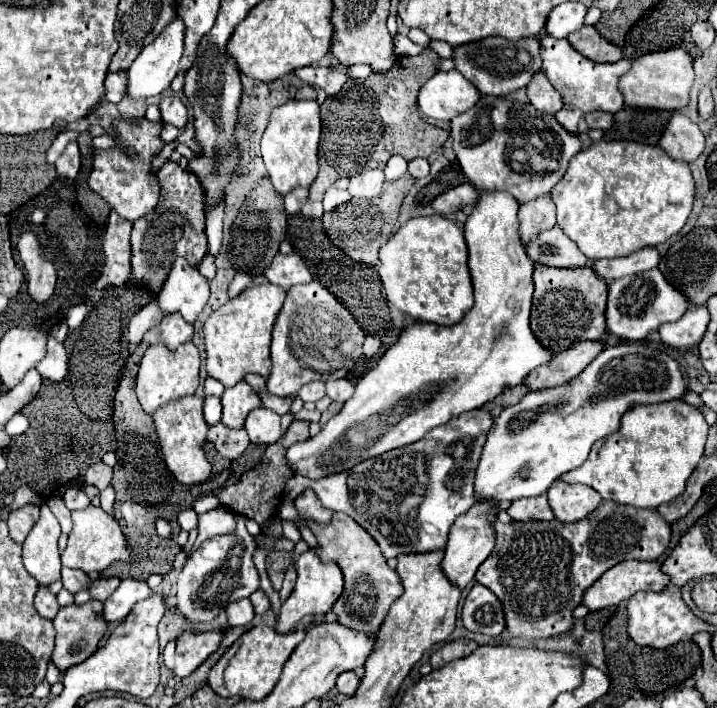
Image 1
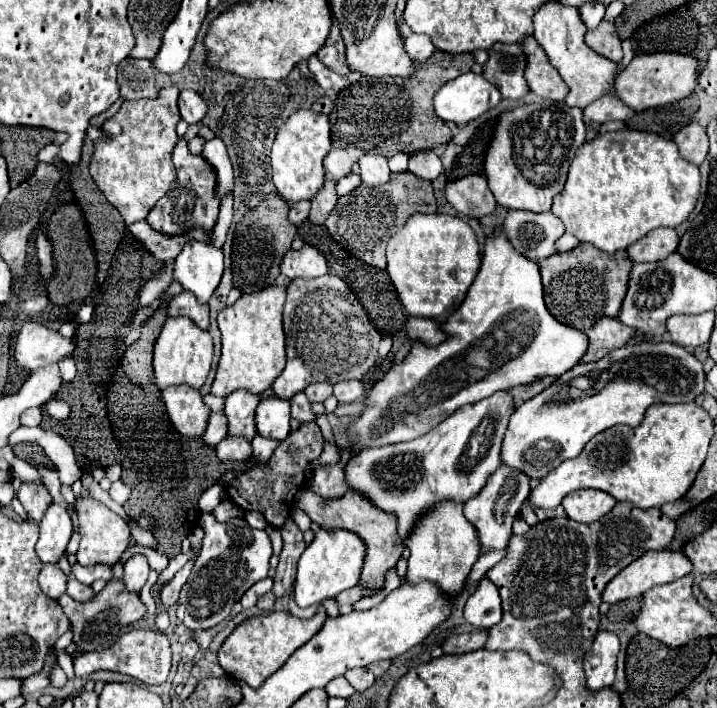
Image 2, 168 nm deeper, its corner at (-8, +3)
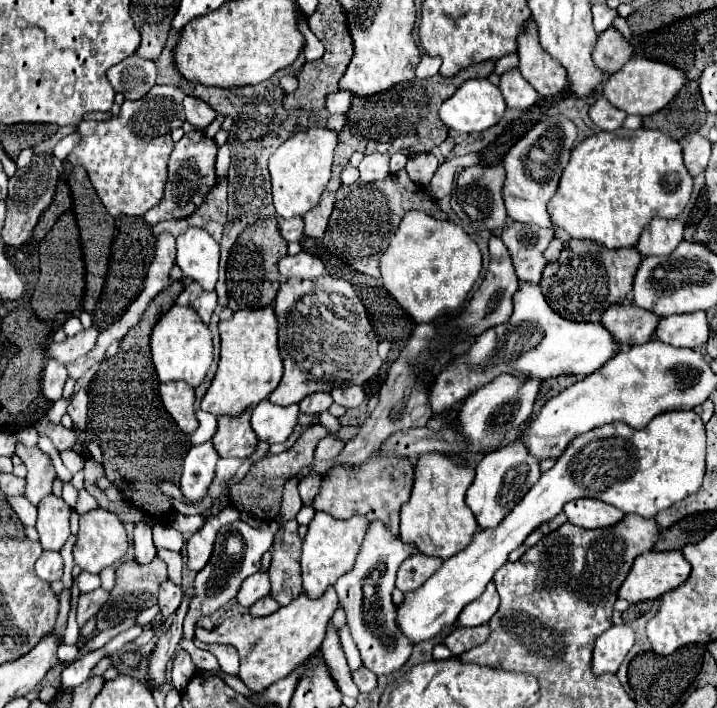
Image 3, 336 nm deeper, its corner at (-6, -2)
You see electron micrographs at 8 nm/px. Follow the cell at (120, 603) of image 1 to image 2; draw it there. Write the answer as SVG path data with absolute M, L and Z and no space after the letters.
M134 555L124 565L124 585L130 593L140 593L148 581L148 561L144 555Z

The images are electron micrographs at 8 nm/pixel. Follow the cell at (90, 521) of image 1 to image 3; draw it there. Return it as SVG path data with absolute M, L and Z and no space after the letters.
M94 508L90 512L80 514L80 530L78 530L78 540L72 548L74 562L92 574L98 574L102 568L116 564L118 560L124 558L128 550L128 538L122 522L116 518L116 514L104 510L104 508Z

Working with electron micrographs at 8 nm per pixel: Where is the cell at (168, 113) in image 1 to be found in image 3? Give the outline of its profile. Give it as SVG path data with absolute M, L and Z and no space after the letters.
M194 96L184 98L184 108L186 108L186 120L198 130L208 128L216 118L216 110L208 106L204 100L198 100Z

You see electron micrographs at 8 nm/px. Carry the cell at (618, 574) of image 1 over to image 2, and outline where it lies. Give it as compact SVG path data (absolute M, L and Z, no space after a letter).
M664 549L664 551L646 551L642 557L638 557L628 567L624 567L622 573L618 573L608 583L608 589L604 589L604 593L602 593L602 601L606 601L606 603L612 605L612 603L618 603L618 601L624 601L624 599L640 597L650 587L662 585L662 583L670 583L674 579L680 579L680 577L688 575L690 571L692 571L692 563L680 551L670 551L670 549Z

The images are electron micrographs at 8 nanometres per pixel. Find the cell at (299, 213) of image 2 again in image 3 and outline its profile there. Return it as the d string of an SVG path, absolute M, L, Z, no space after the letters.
M294 216L290 220L280 220L280 234L286 242L298 242L302 238L302 228L304 228L304 222L300 216Z

